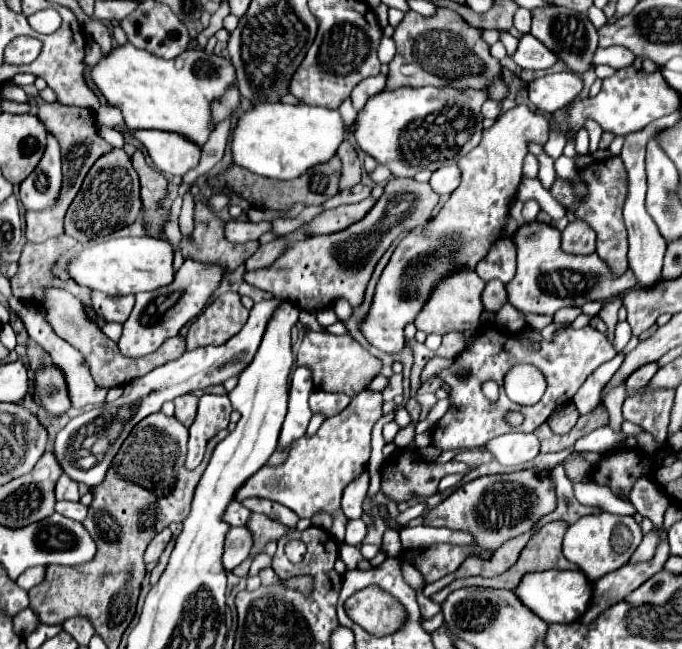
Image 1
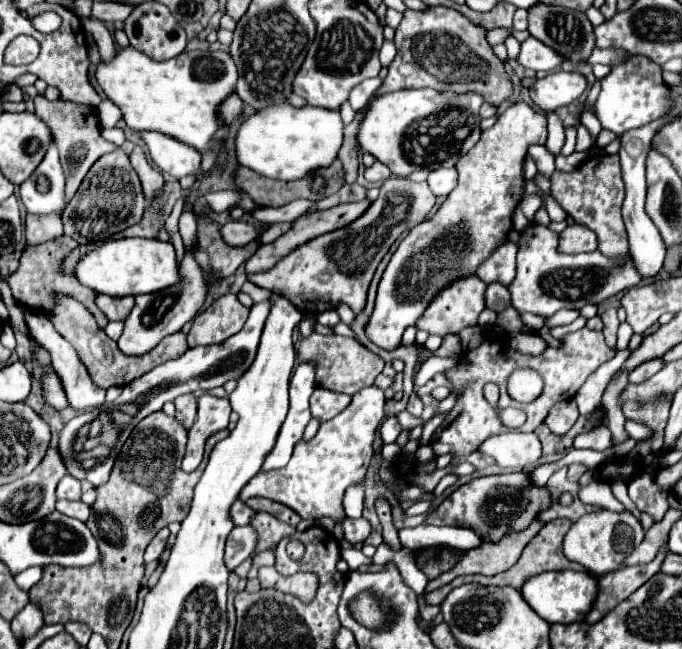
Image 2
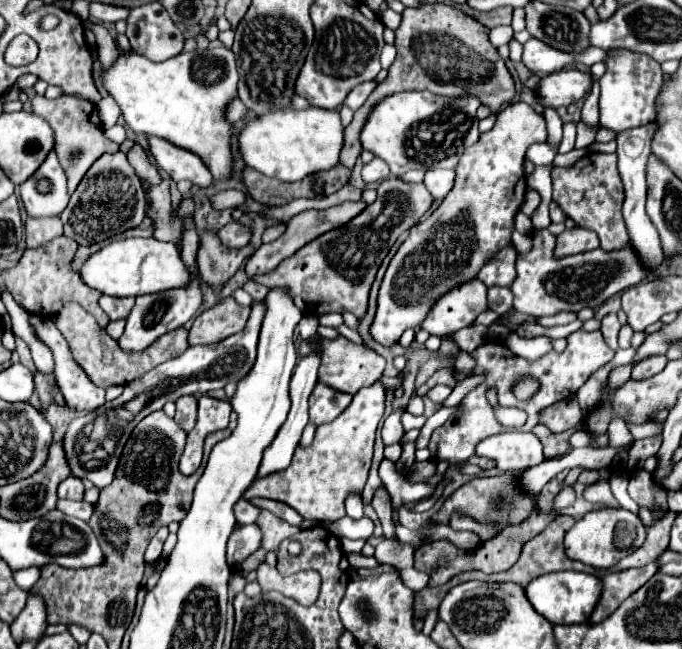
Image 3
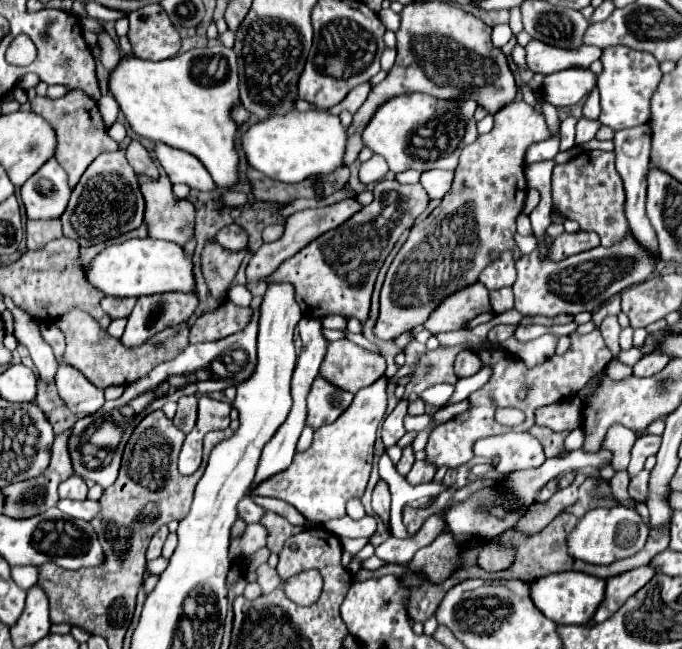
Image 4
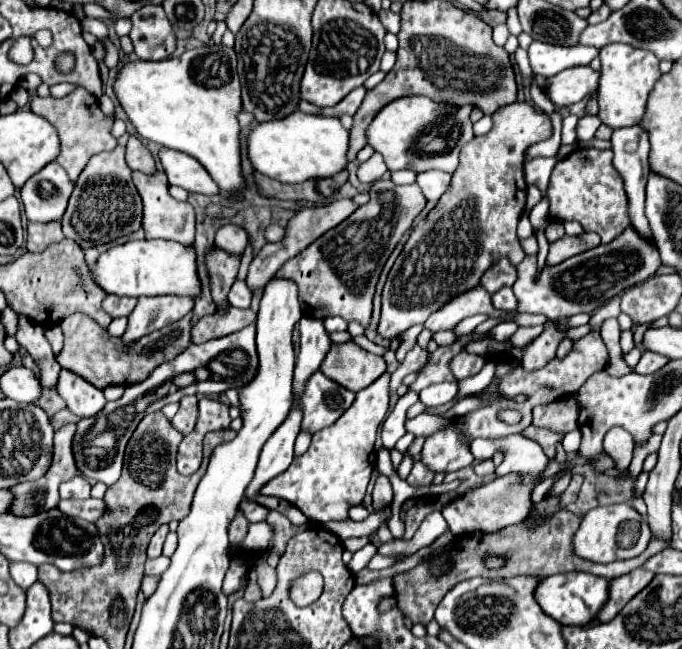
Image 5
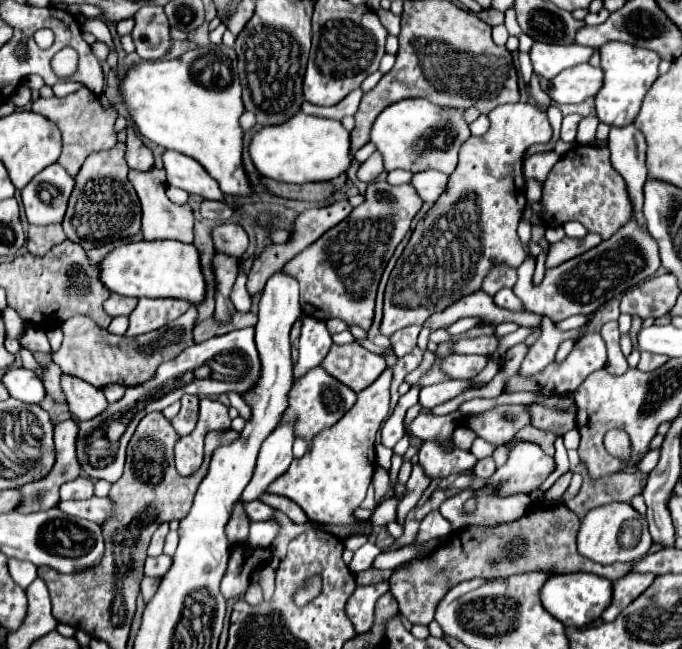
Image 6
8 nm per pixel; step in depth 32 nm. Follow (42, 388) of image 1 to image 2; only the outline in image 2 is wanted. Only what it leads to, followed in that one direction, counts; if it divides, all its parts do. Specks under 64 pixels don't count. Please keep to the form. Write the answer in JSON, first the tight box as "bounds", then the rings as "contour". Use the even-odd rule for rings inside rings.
{"bounds":[44,372,68,410],"contour":[[[54,372],[44,374],[44,386],[46,386],[46,402],[50,406],[54,406],[56,410],[62,410],[62,408],[68,406],[68,400],[64,396],[60,380],[58,380],[58,376]]]}

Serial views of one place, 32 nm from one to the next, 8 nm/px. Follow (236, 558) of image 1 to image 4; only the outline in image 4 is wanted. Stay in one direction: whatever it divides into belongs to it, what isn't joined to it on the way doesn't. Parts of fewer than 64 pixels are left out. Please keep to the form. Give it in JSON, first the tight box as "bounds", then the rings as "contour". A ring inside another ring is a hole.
{"bounds":[230,522,268,562],"contour":[[[260,522],[248,524],[242,538],[230,540],[230,560],[234,562],[236,558],[250,556],[250,554],[258,552],[260,548],[266,546],[266,538],[268,538],[268,530],[264,530],[264,526]]]}

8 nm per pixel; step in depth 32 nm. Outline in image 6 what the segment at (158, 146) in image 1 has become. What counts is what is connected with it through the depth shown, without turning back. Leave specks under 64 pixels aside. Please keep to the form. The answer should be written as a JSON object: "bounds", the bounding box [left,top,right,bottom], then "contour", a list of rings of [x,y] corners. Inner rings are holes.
{"bounds":[164,150,224,200],"contour":[[[168,150],[164,152],[164,168],[168,172],[168,184],[184,188],[186,192],[198,194],[206,200],[224,200],[216,180],[212,180],[212,176],[208,176],[208,172],[190,156]]]}

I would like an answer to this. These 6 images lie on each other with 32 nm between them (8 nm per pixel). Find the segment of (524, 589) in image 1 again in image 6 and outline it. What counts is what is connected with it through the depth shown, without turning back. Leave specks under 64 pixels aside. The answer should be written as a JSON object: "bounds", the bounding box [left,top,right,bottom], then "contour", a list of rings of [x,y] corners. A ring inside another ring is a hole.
{"bounds":[540,572,612,626],"contour":[[[576,572],[576,574],[558,574],[554,578],[548,580],[548,584],[544,584],[544,588],[540,590],[544,608],[548,608],[548,612],[558,618],[564,626],[590,626],[594,622],[600,620],[604,608],[608,608],[608,600],[612,600],[612,582],[604,580],[602,576],[596,574],[584,574],[584,572]]]}

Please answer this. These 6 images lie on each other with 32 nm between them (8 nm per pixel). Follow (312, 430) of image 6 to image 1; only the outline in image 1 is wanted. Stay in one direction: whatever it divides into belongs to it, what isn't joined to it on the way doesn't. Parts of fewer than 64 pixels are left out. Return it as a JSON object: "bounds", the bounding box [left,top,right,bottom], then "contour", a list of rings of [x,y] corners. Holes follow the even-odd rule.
{"bounds":[312,390,348,418],"contour":[[[314,390],[312,392],[312,412],[314,414],[324,414],[326,418],[342,412],[348,406],[348,396],[344,394],[332,394],[324,390]]]}

